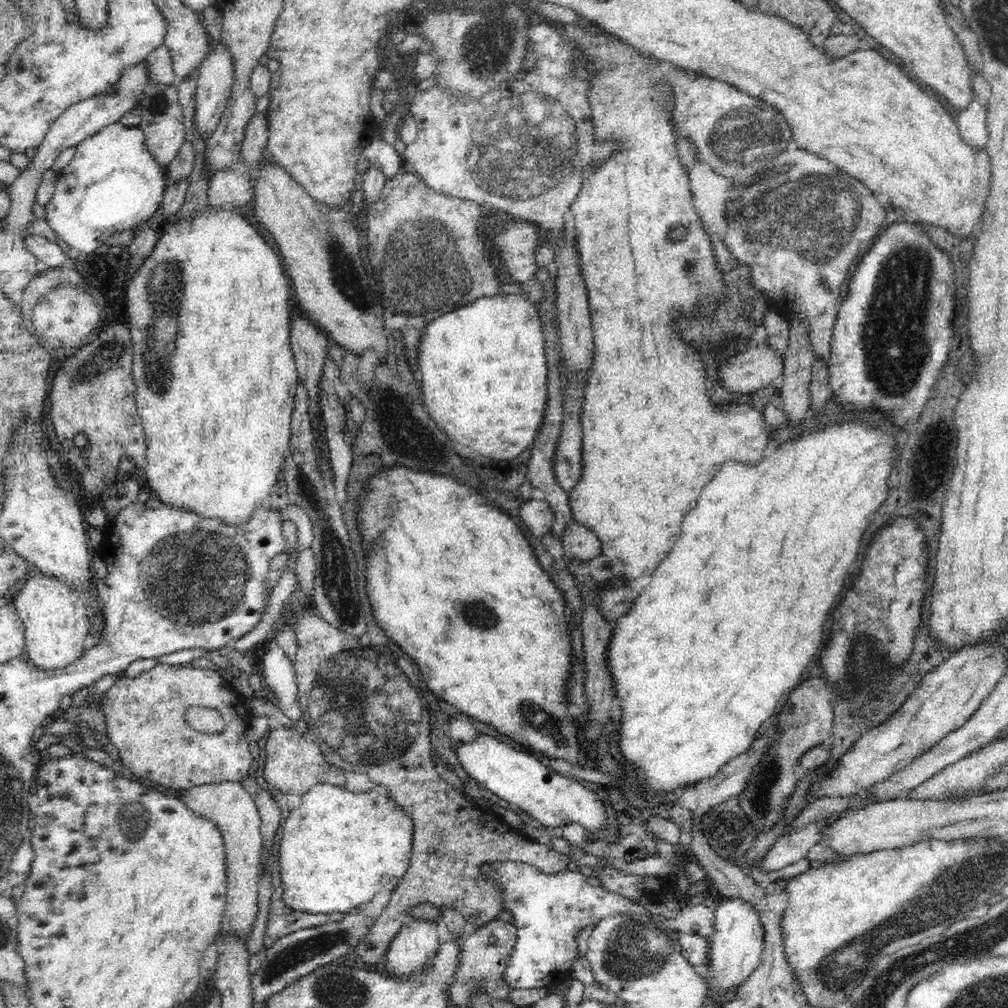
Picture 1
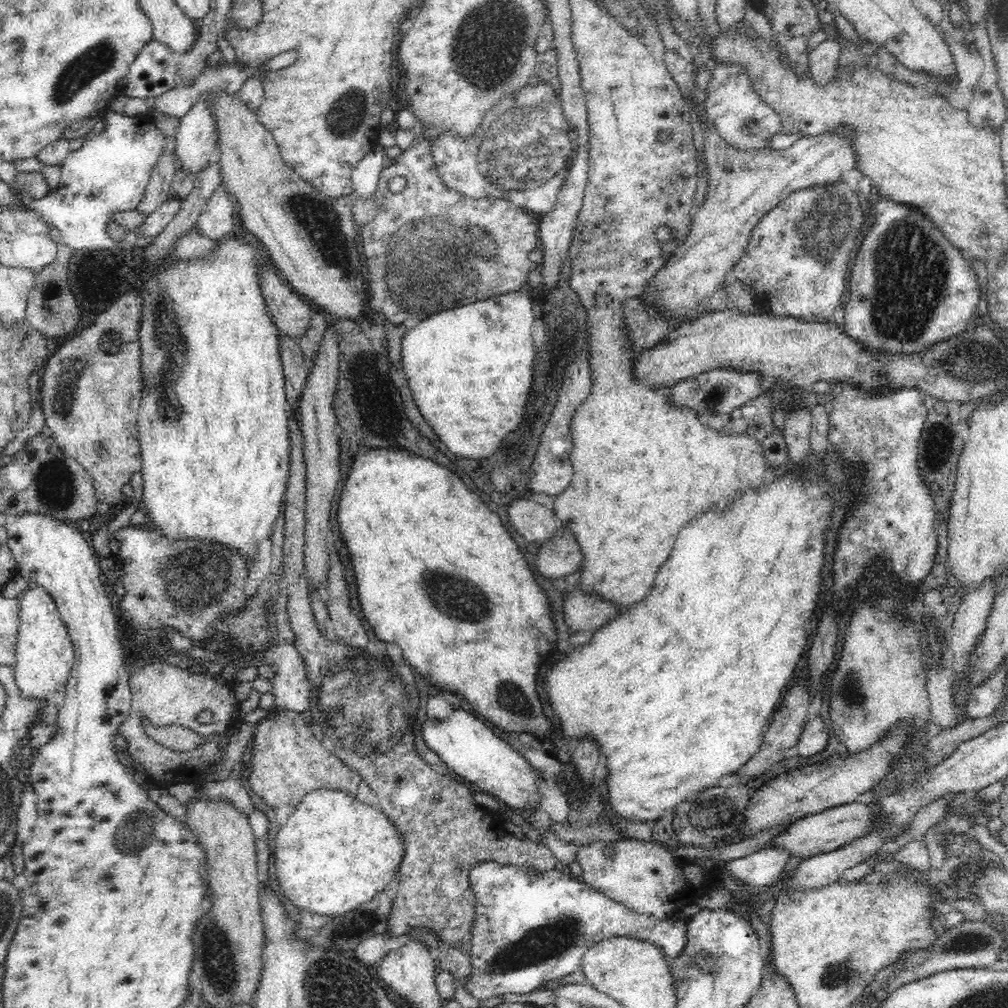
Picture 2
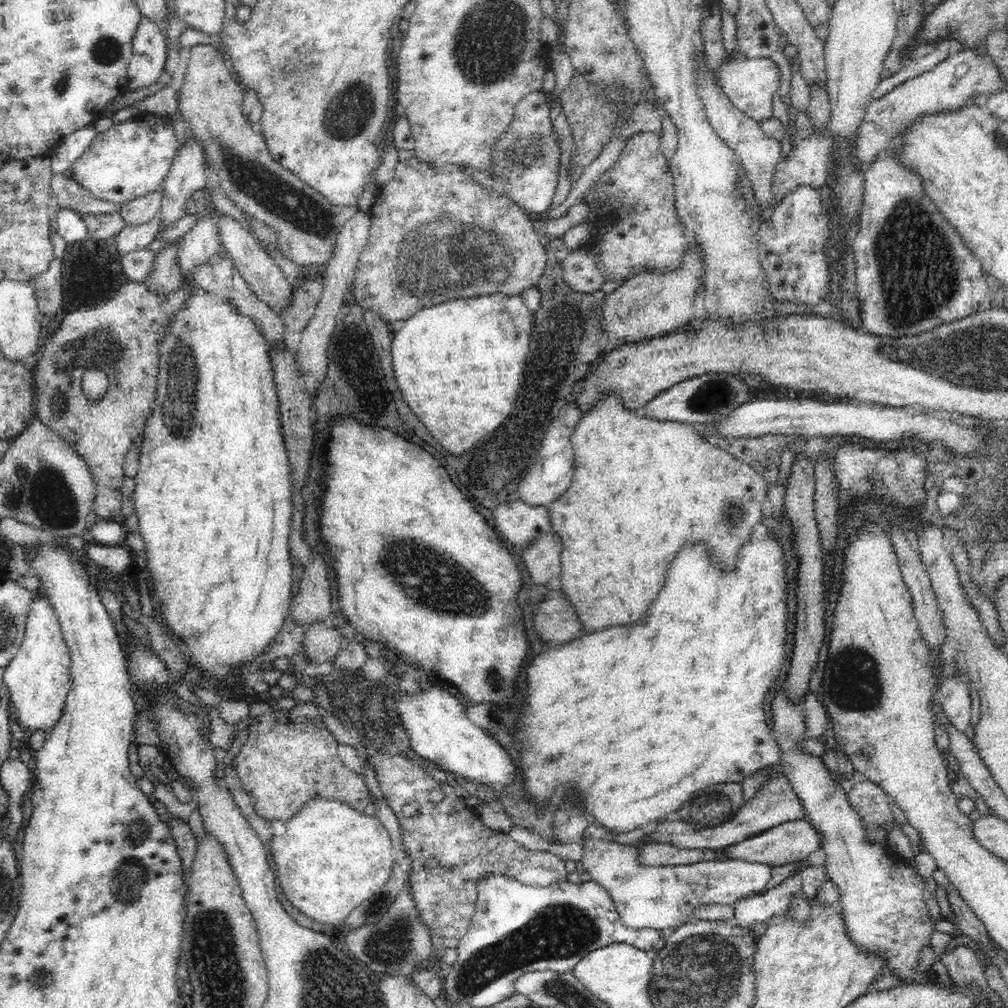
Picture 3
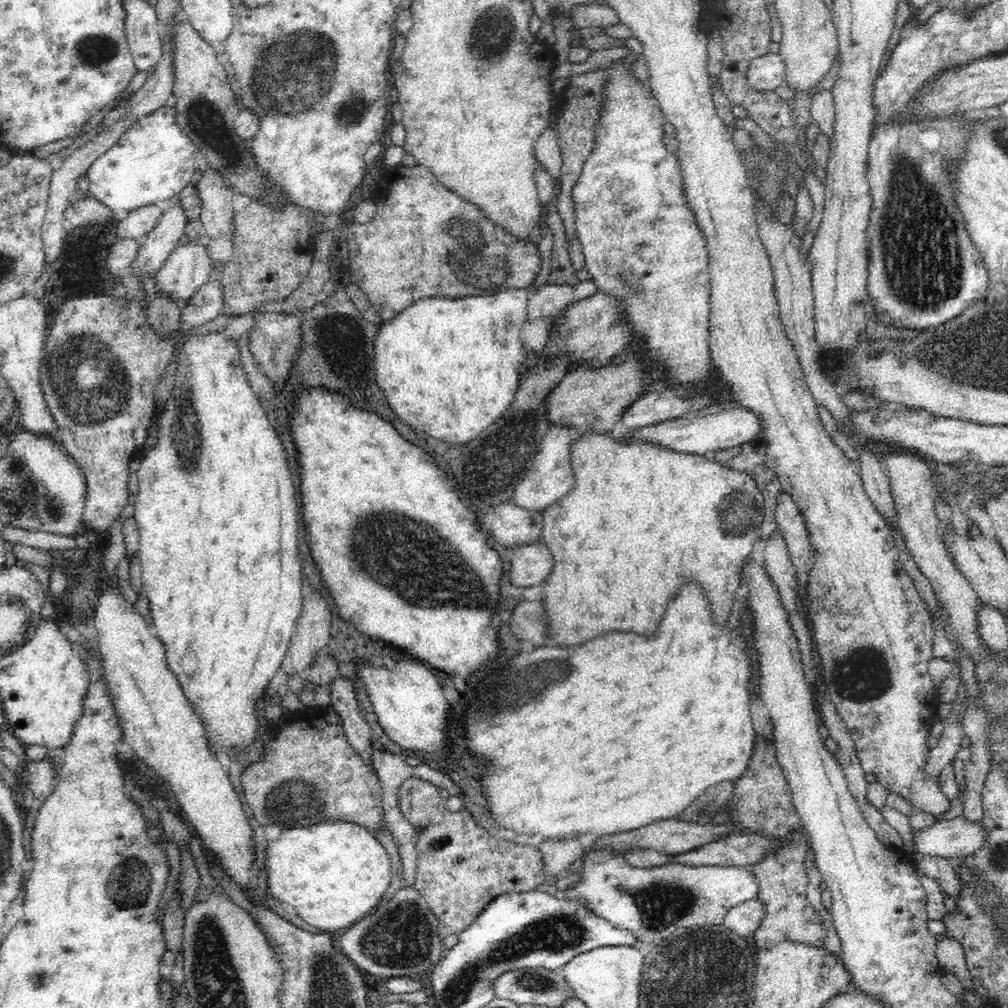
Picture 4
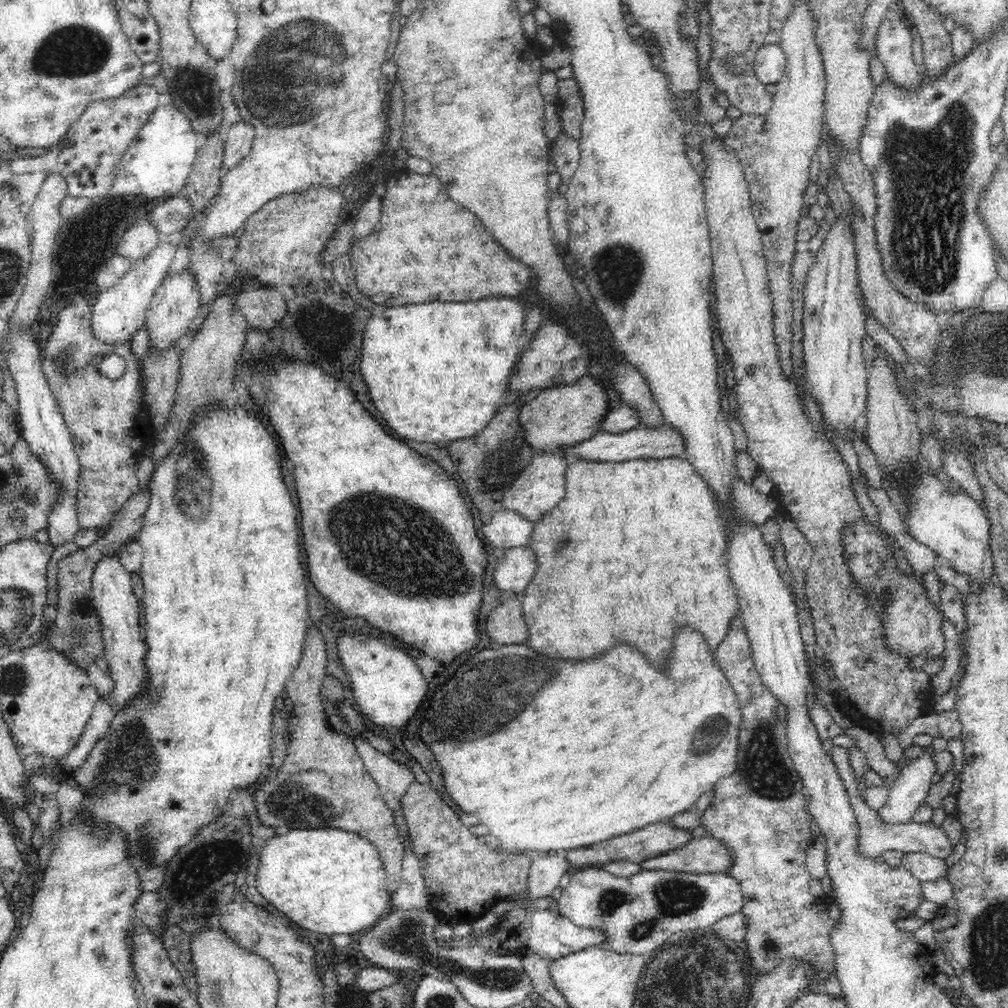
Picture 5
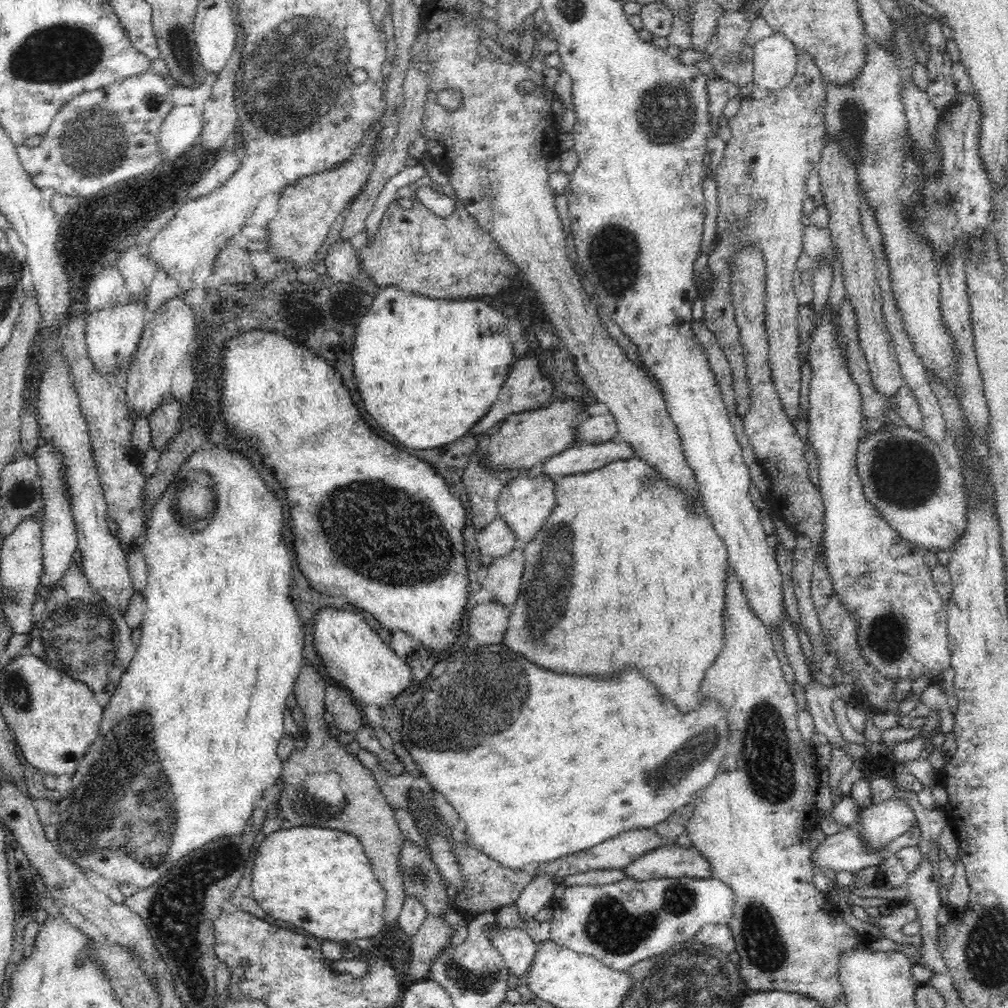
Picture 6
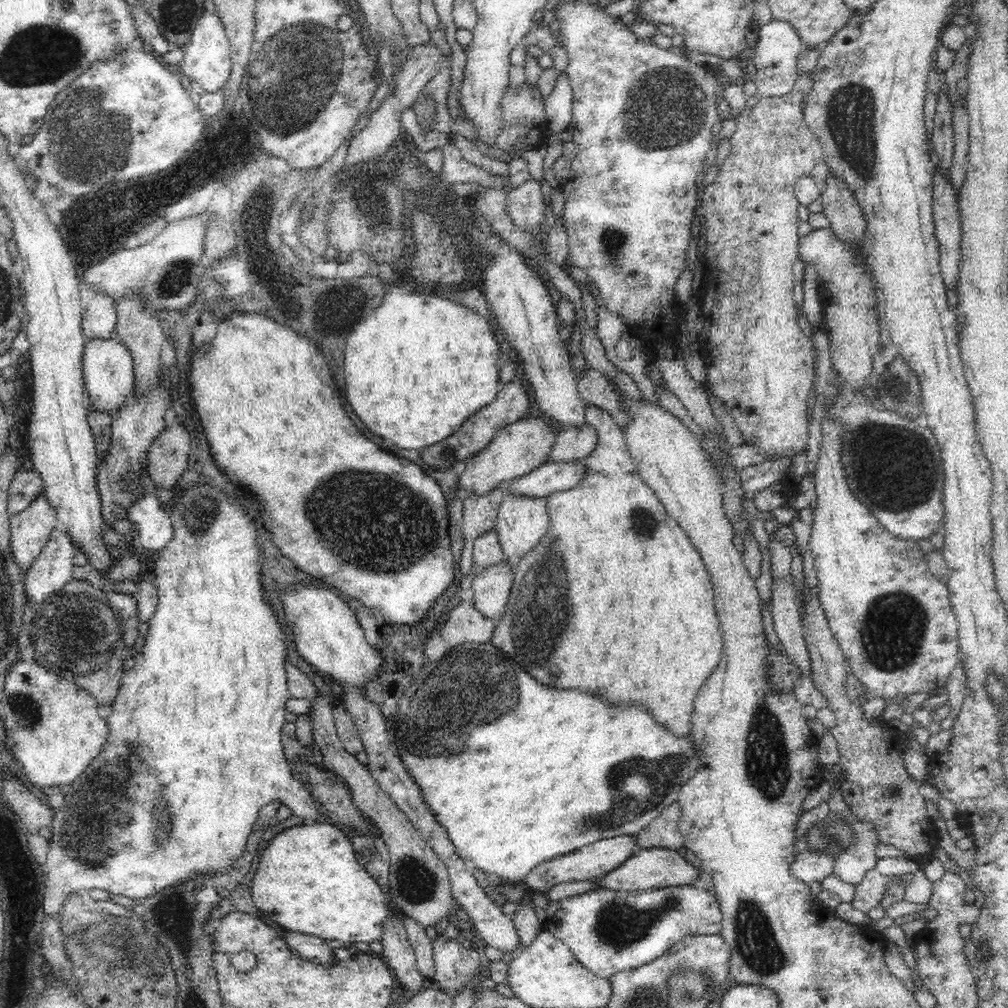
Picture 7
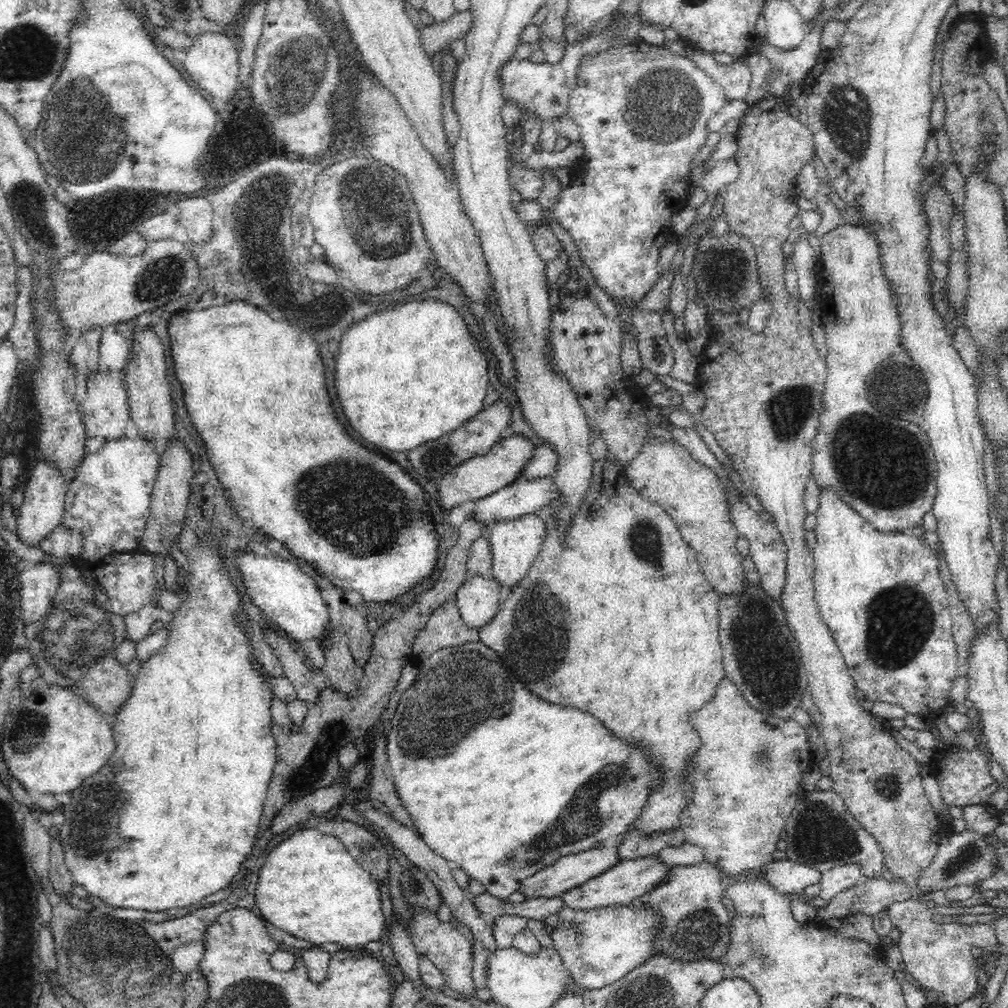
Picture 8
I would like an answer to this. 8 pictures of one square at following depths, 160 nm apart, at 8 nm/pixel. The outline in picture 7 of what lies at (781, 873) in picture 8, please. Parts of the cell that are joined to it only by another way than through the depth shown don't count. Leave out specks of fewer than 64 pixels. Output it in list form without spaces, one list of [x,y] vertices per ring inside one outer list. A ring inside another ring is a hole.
[[[808,850],[795,856],[789,871],[802,883],[822,881],[833,873],[835,862],[836,855],[826,854],[824,850]]]

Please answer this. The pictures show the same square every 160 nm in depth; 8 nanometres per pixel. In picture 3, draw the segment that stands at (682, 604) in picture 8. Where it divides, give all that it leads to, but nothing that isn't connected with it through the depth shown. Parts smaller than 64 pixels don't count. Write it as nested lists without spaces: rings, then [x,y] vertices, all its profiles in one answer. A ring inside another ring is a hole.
[[[617,391],[602,394],[602,398],[596,399],[594,403],[595,406],[590,411],[582,414],[570,436],[574,451],[574,480],[558,500],[547,506],[551,518],[551,530],[560,537],[562,543],[561,573],[559,574],[562,592],[570,601],[570,605],[578,608],[578,619],[582,620],[588,634],[602,630],[606,626],[626,626],[626,622],[638,622],[638,618],[646,614],[646,606],[650,606],[650,602],[654,602],[654,598],[658,596],[658,590],[662,588],[666,570],[670,568],[674,554],[682,550],[686,542],[698,542],[698,538],[706,538],[706,542],[714,546],[714,558],[717,563],[733,564],[738,548],[746,542],[746,538],[750,538],[754,526],[762,520],[762,503],[767,496],[767,482],[759,472],[729,452],[714,446],[710,439],[702,438],[701,433],[696,431],[691,423],[648,418],[641,414],[640,410],[630,411]]]

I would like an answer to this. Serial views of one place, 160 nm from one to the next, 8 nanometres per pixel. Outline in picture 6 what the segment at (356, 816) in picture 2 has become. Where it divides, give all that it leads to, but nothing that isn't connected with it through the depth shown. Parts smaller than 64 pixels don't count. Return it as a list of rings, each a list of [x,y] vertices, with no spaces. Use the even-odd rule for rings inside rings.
[[[293,826],[270,833],[259,852],[260,855],[254,860],[252,893],[260,908],[272,918],[306,930],[317,940],[328,939],[341,944],[358,938],[372,938],[383,930],[386,891],[377,882],[365,847],[357,836],[324,827]]]

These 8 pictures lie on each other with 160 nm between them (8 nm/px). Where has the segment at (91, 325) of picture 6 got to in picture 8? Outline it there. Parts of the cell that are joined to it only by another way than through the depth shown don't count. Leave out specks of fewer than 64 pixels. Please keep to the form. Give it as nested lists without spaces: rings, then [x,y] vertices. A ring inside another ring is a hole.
[[[94,370],[88,376],[88,400],[83,399],[84,424],[89,438],[111,440],[122,438],[124,430],[131,427],[131,417],[128,416],[127,386],[122,384],[122,372],[100,372]]]

